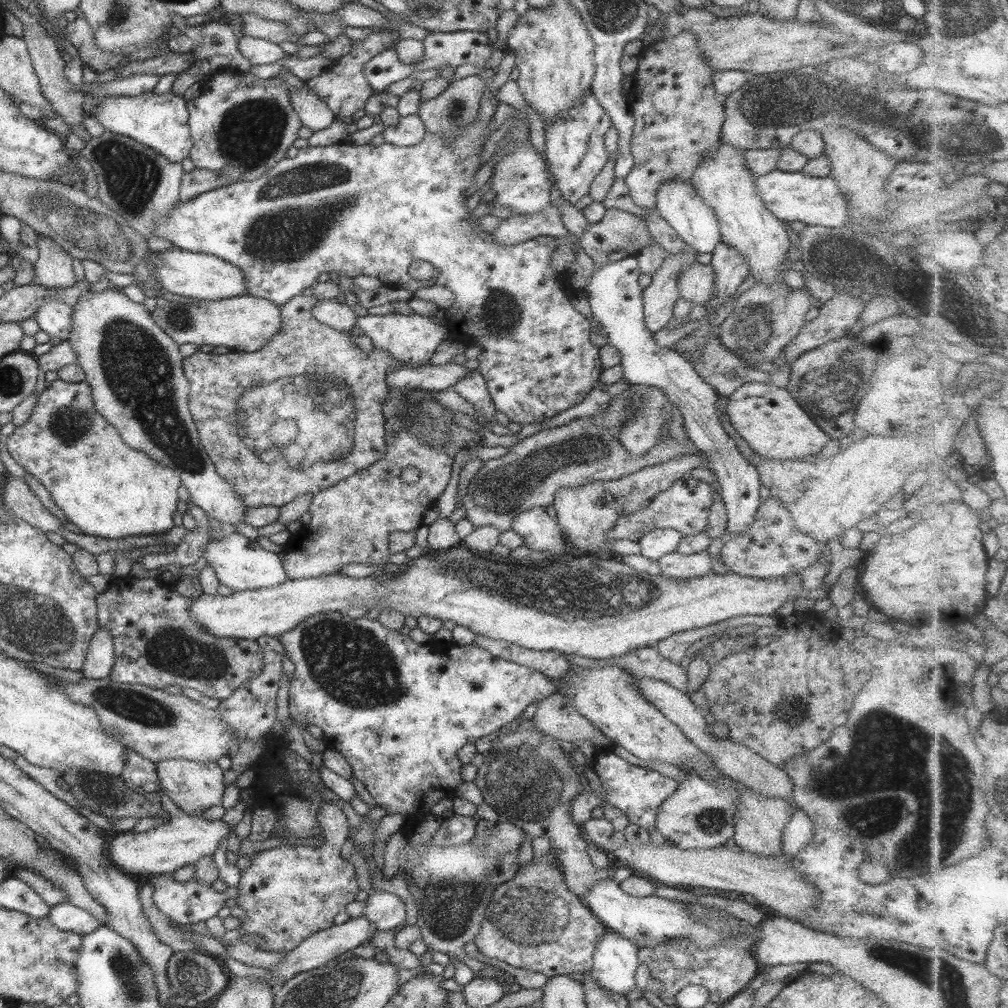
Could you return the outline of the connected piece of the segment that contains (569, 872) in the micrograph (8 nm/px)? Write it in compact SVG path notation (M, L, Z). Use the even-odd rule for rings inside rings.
M520 717L520 726L509 734L500 736L488 752L486 762L474 779L483 794L483 802L496 810L498 821L518 826L534 836L548 836L551 852L564 873L564 882L572 894L583 898L584 894L600 880L612 877L610 868L596 869L588 856L589 844L584 841L580 825L572 820L572 799L578 795L580 785L585 783L570 766L569 754L560 748L558 740L542 735L535 730L534 720Z

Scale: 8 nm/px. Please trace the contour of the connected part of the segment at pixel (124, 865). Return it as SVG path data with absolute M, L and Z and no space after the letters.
M160 788L156 795L161 799L163 814L168 814L171 820L168 823L152 828L148 831L135 833L133 831L120 832L114 839L109 842L108 860L112 862L114 868L122 870L122 872L132 876L134 874L171 874L174 871L188 865L195 866L197 860L204 856L214 856L220 841L224 837L228 838L231 832L234 832L235 826L230 826L222 820L207 820L201 816L187 815L182 809L173 803L166 793Z

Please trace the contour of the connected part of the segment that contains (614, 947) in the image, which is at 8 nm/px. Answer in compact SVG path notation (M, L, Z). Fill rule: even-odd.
M608 930L597 943L591 980L608 993L628 995L635 988L636 969L641 964L638 952L630 940Z

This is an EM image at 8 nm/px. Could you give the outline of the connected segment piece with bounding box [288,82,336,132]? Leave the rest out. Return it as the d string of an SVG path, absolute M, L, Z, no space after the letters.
M305 82L300 89L289 87L288 94L301 124L313 132L324 130L336 121L331 109L321 100L321 93L311 83Z

